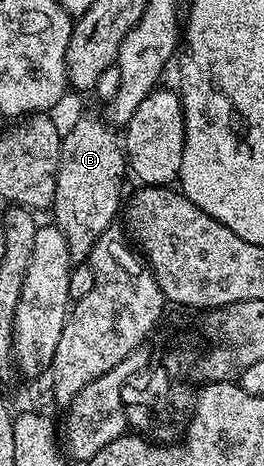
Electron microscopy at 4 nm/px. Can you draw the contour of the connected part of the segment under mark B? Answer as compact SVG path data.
M100 116L81 117L61 138L61 162L55 183L55 199L51 206L52 220L63 231L67 239L69 254L74 259L88 258L95 243L114 224L113 216L118 216L123 205L121 197L121 176L127 173L127 157L123 152L122 142L112 128Z

